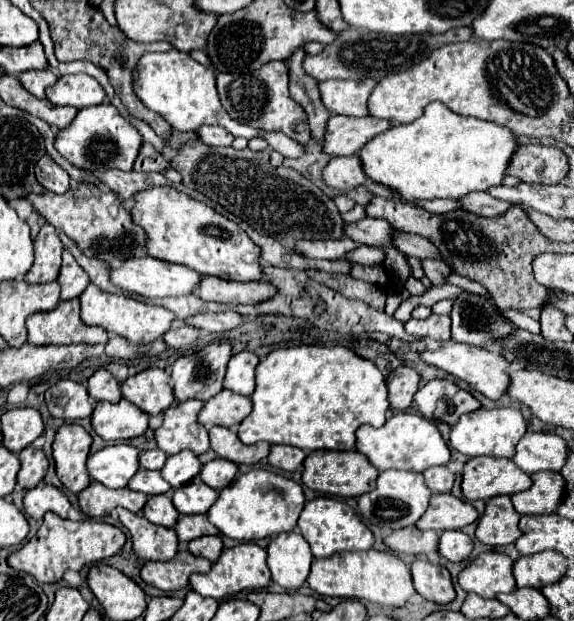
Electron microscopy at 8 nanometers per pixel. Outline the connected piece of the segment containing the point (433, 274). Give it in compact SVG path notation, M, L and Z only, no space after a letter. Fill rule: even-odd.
M425 259L425 261L423 261L423 269L425 269L425 275L427 275L429 281L431 281L431 287L443 285L443 283L445 283L445 277L453 273L449 265L437 263L435 259Z

